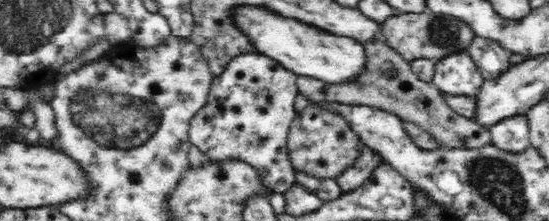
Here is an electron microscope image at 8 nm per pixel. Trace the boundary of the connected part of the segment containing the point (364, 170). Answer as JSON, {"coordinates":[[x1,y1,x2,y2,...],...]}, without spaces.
{"coordinates":[[360,138,356,152,358,152,358,155,354,158,354,161,336,176,336,181,339,183,342,192,359,188,369,180,372,171,386,162,379,151,371,149]]}

